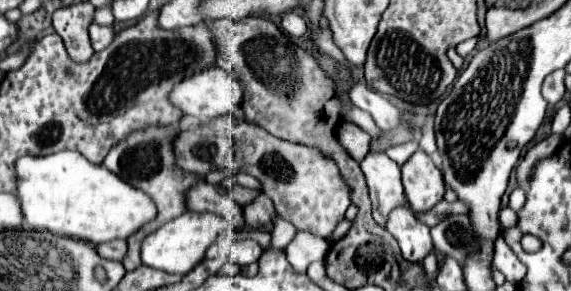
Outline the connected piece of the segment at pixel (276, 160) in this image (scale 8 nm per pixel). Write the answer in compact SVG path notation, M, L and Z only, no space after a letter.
M221 116L195 130L181 132L175 140L175 156L179 168L199 176L221 168L231 176L239 172L255 176L283 220L291 222L297 230L321 238L333 234L351 204L347 186L343 184L335 162L327 160L315 148L297 148L297 144L279 140L267 130L237 120L235 116Z

